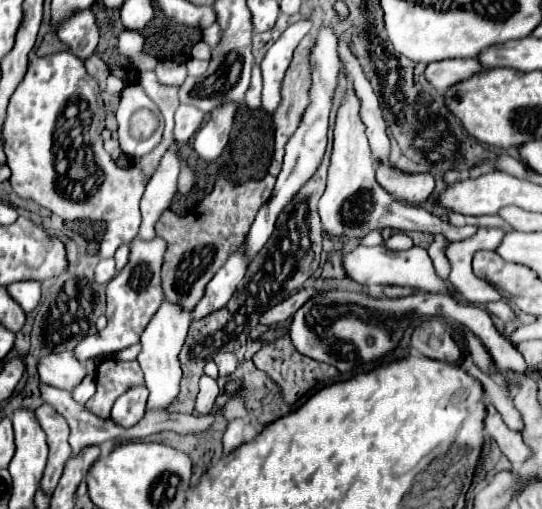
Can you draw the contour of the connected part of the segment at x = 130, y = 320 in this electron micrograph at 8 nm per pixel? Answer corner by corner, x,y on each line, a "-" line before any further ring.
135,237
129,247
131,253
127,265
107,285
107,327
97,335
85,337
75,347
75,355
79,361
87,361
103,353
117,353
125,347
139,343
143,329
147,327
147,323
163,303
161,265
163,265
163,255
167,251
167,241
161,237
153,237
151,241
143,241

